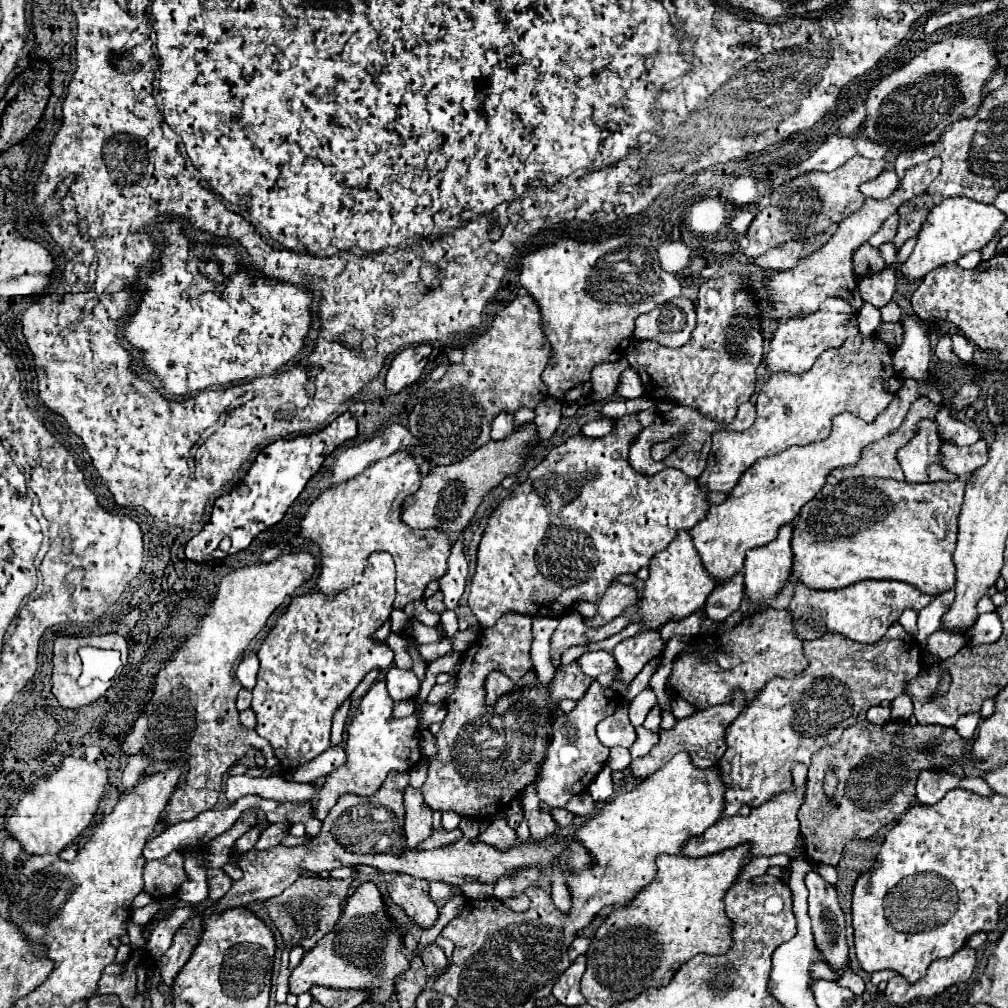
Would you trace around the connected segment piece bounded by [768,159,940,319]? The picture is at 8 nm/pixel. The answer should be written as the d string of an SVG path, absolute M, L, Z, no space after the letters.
M930 159L926 163L920 163L916 167L910 167L904 173L904 179L900 181L900 187L886 199L878 201L878 199L866 199L864 205L860 207L860 211L848 215L848 219L844 219L838 225L838 231L832 235L832 239L820 247L818 251L814 251L812 255L808 255L798 267L788 269L788 271L776 271L770 279L768 285L768 293L770 293L770 301L774 303L776 311L774 311L774 319L788 319L788 317L796 317L798 313L810 313L818 309L818 303L824 301L826 297L844 297L844 299L852 299L852 305L856 309L860 309L862 305L862 297L858 293L858 281L856 275L852 271L852 251L856 251L856 247L860 247L860 243L866 243L884 223L884 219L888 219L892 213L896 213L896 209L922 195L928 185L938 177L940 173L940 159Z

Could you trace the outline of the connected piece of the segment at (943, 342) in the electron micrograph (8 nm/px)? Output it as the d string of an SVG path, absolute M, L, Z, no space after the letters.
M941 336L936 345L935 353L938 359L943 363L957 365L960 363L959 358L953 354L952 341L949 336Z

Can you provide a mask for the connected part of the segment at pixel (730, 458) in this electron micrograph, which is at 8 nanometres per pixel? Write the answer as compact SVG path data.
M858 333L856 337L846 339L842 347L824 351L816 359L816 363L812 365L810 371L804 371L800 375L798 373L774 373L762 385L762 389L758 393L758 401L756 401L758 417L756 417L754 425L742 433L720 429L720 433L716 431L712 435L712 449L708 455L708 465L706 465L704 473L698 477L700 485L706 485L710 491L730 493L736 487L740 475L748 467L752 467L758 459L778 455L780 451L784 451L792 445L808 445L812 441L826 439L830 435L834 415L838 415L842 411L854 413L856 417L860 417L864 421L876 419L878 413L882 413L894 399L894 395L884 387L884 383L896 375L896 371L892 367L892 353L894 353L894 349L890 349L886 343L880 343L876 335L864 337L862 333Z

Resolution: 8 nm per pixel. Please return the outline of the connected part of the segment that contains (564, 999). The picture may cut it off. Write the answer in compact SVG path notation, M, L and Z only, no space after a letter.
M582 955L580 959L576 959L562 975L560 979L554 983L552 995L558 999L558 1003L566 1005L566 1007L576 1007L576 1005L584 1005L584 995L580 991L580 979L584 975L584 967L586 967L586 957Z

